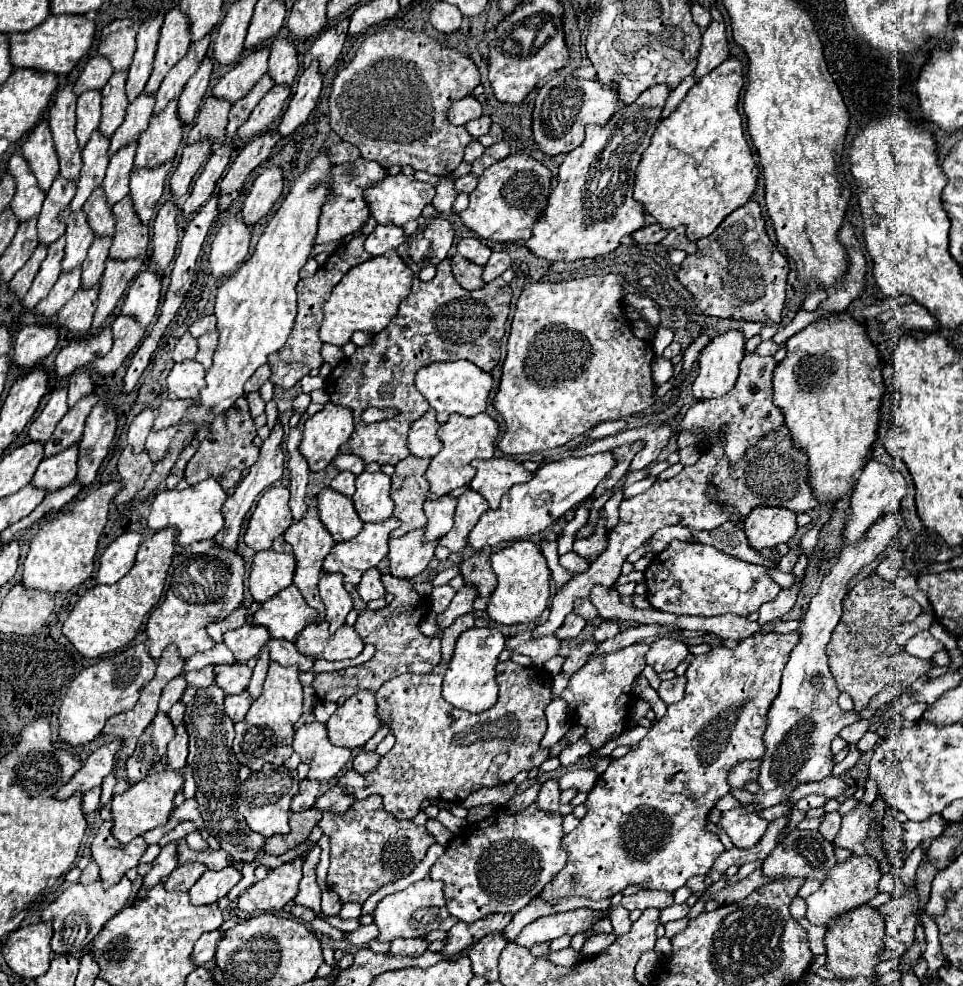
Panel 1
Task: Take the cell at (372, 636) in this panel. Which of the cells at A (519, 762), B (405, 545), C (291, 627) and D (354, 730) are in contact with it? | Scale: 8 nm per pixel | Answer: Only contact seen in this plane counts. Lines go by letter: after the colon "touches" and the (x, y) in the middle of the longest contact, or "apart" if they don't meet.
A: touches (401, 674)
B: touches (398, 577)
C: apart
D: touches (361, 690)

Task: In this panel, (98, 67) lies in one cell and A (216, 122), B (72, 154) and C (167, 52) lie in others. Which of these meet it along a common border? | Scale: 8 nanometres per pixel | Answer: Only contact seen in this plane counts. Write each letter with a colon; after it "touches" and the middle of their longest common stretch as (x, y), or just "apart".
A: apart
B: touches (74, 90)
C: apart

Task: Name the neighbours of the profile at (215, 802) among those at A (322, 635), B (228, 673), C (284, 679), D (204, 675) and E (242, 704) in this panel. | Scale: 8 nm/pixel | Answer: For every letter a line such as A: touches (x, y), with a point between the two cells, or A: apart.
A: apart
B: touches (220, 687)
C: touches (232, 747)
D: touches (205, 687)
E: touches (226, 712)

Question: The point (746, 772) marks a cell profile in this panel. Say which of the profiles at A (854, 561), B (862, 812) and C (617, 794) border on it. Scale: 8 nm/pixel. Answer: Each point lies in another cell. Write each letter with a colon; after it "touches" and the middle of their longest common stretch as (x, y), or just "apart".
A: touches (758, 770)
B: apart
C: touches (737, 764)

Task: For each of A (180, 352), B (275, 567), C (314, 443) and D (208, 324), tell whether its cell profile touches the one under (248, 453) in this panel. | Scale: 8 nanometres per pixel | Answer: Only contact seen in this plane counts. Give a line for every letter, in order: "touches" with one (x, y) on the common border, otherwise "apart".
A: apart
B: apart
C: apart
D: apart

